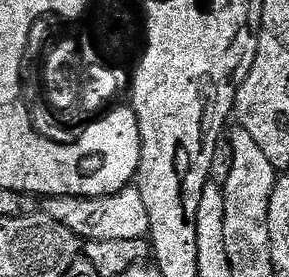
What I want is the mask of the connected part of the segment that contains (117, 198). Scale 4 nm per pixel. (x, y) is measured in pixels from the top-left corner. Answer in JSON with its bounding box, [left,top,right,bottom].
[41,185,149,241]

